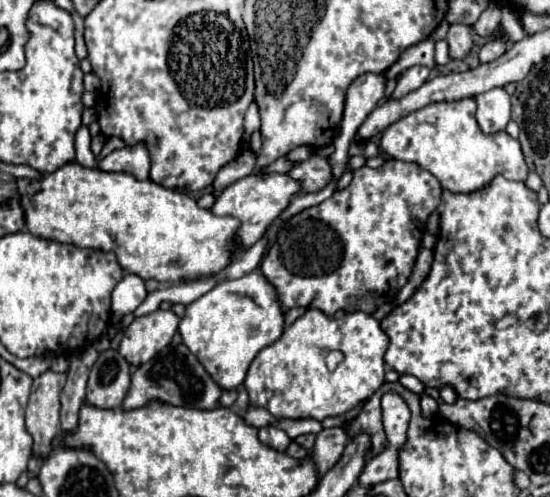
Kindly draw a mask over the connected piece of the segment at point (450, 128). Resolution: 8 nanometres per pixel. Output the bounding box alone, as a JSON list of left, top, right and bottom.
[381,98,527,192]

